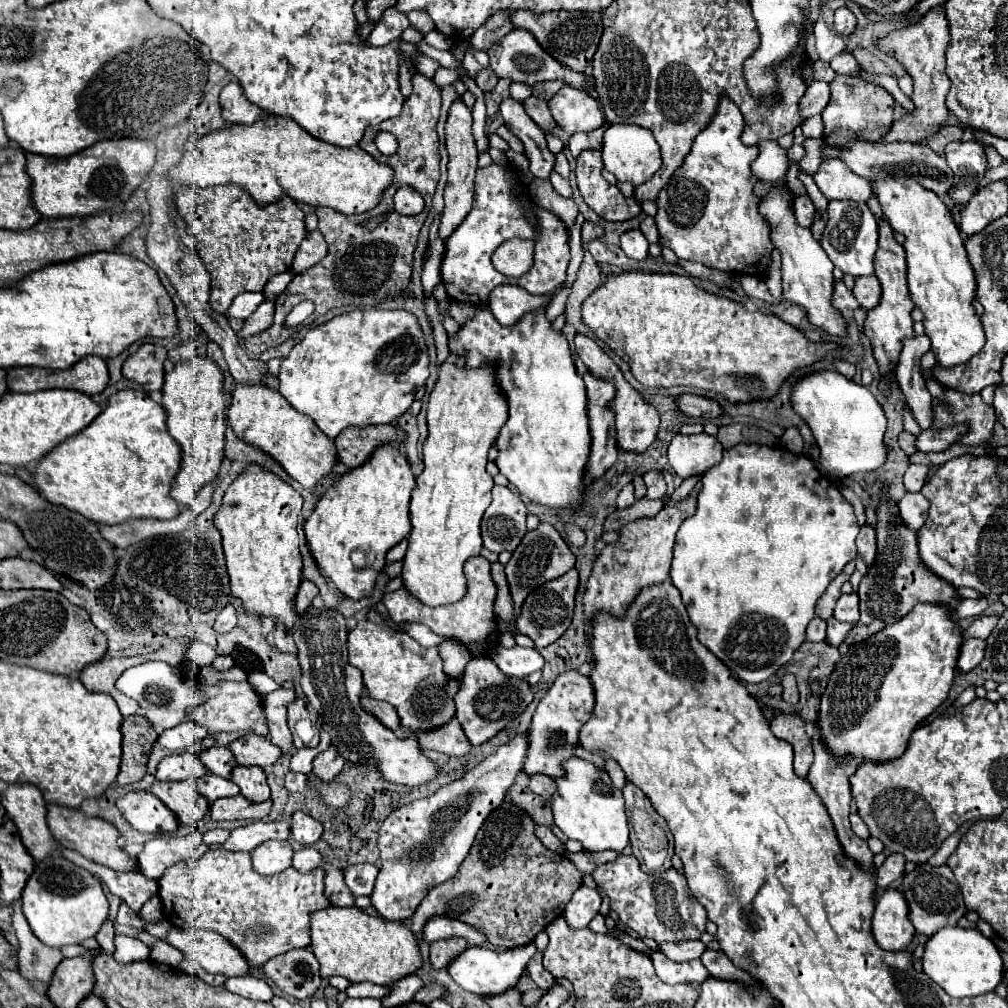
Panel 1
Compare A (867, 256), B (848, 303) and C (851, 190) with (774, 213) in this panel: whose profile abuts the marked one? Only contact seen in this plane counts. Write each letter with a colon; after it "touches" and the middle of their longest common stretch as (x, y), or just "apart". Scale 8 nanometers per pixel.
A: touches (826, 254)
B: touches (832, 300)
C: apart

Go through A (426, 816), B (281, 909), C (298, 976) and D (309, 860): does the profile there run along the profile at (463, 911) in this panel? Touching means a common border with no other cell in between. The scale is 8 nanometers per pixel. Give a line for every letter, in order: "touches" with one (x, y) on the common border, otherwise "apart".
A: touches (464, 858)
B: apart
C: apart
D: apart

